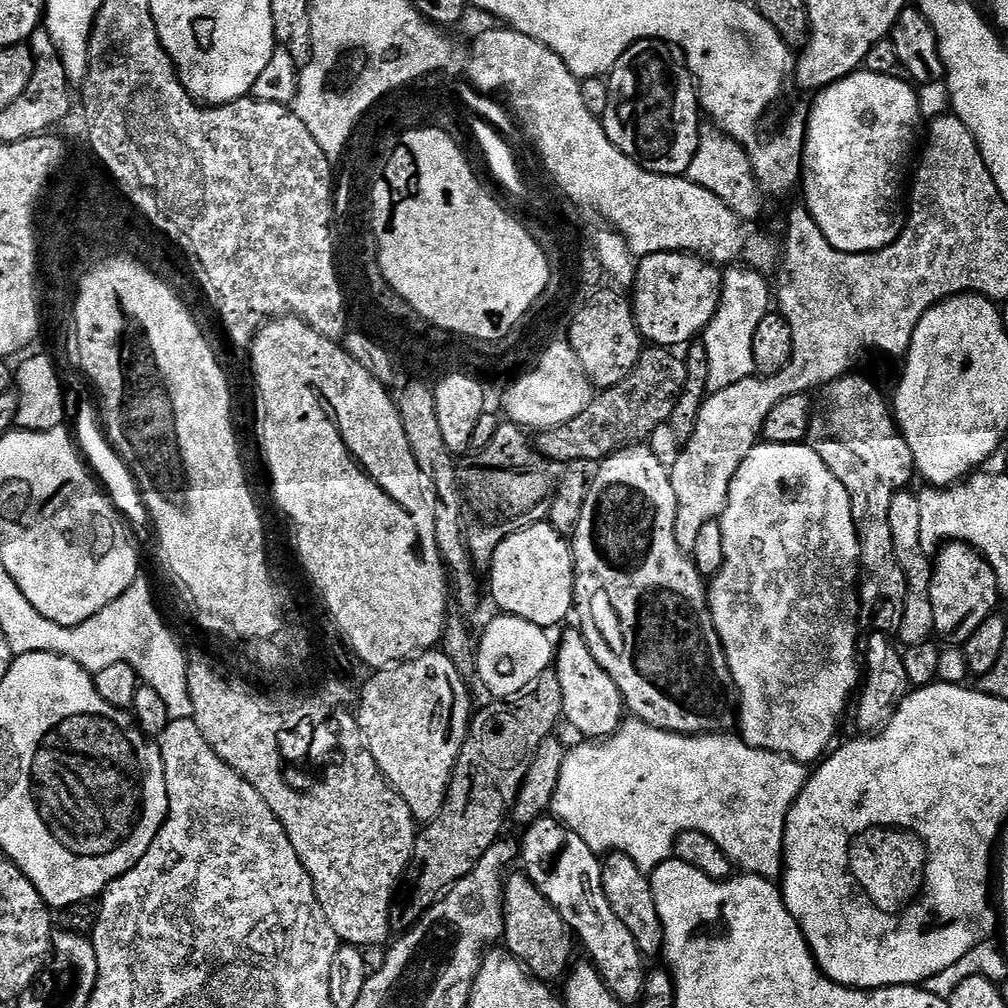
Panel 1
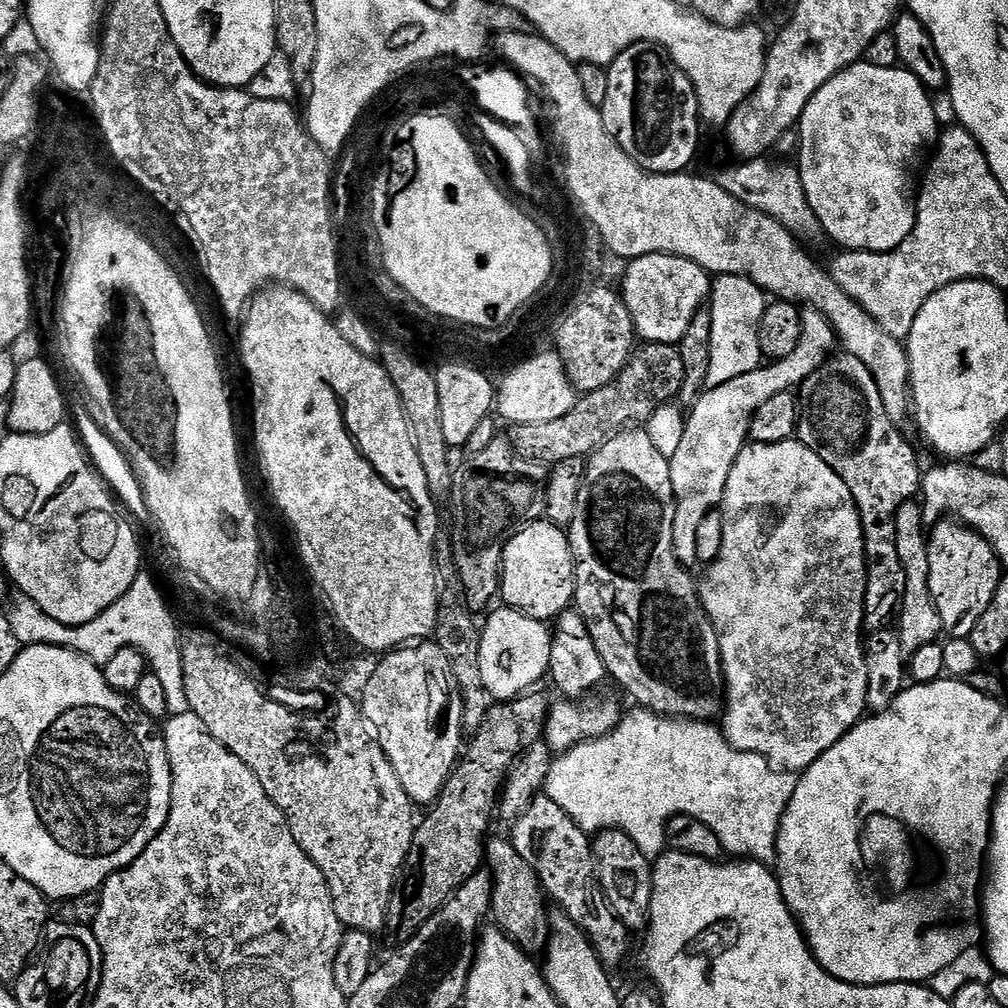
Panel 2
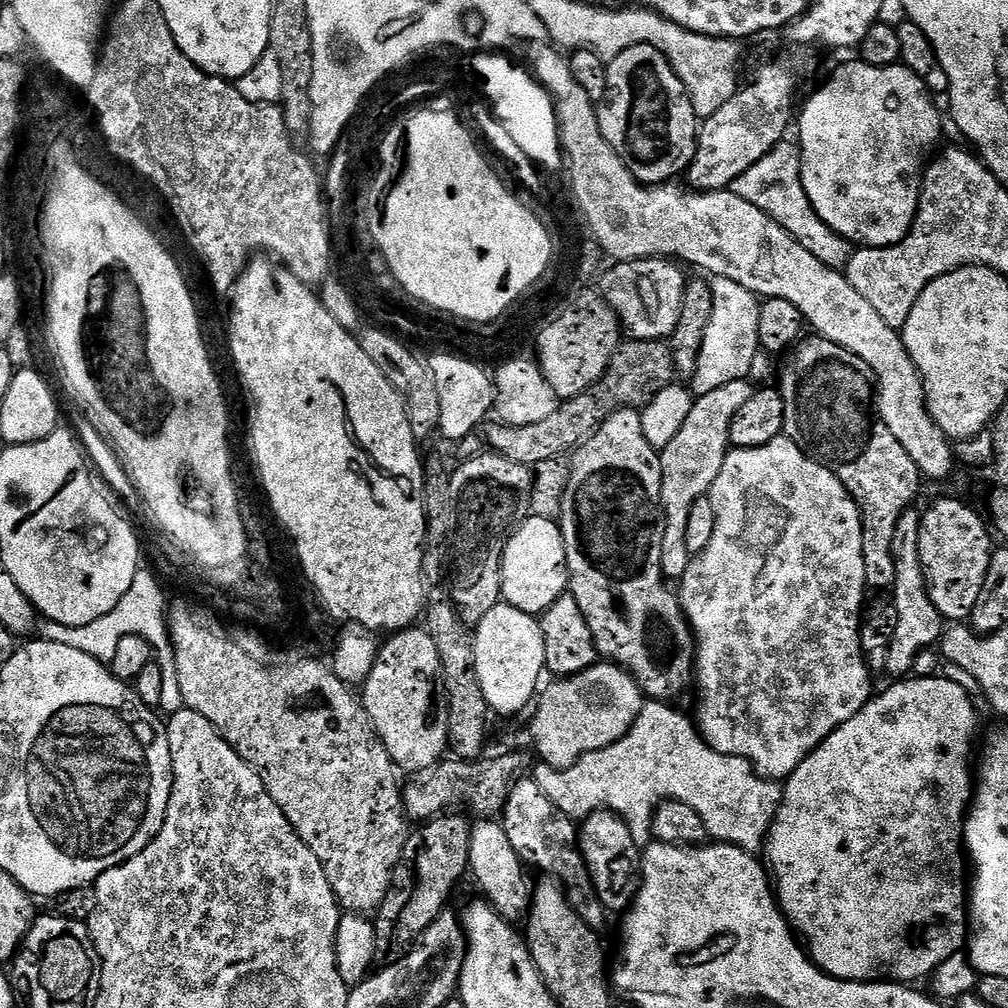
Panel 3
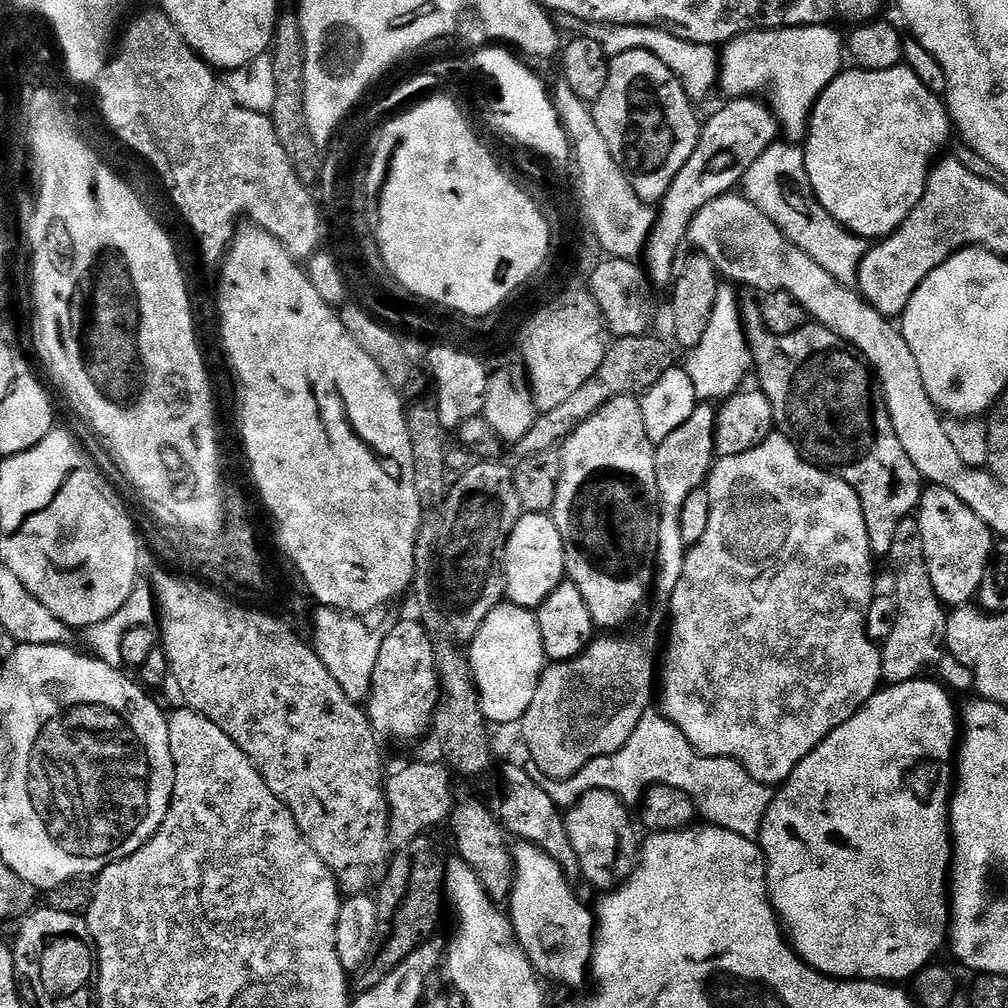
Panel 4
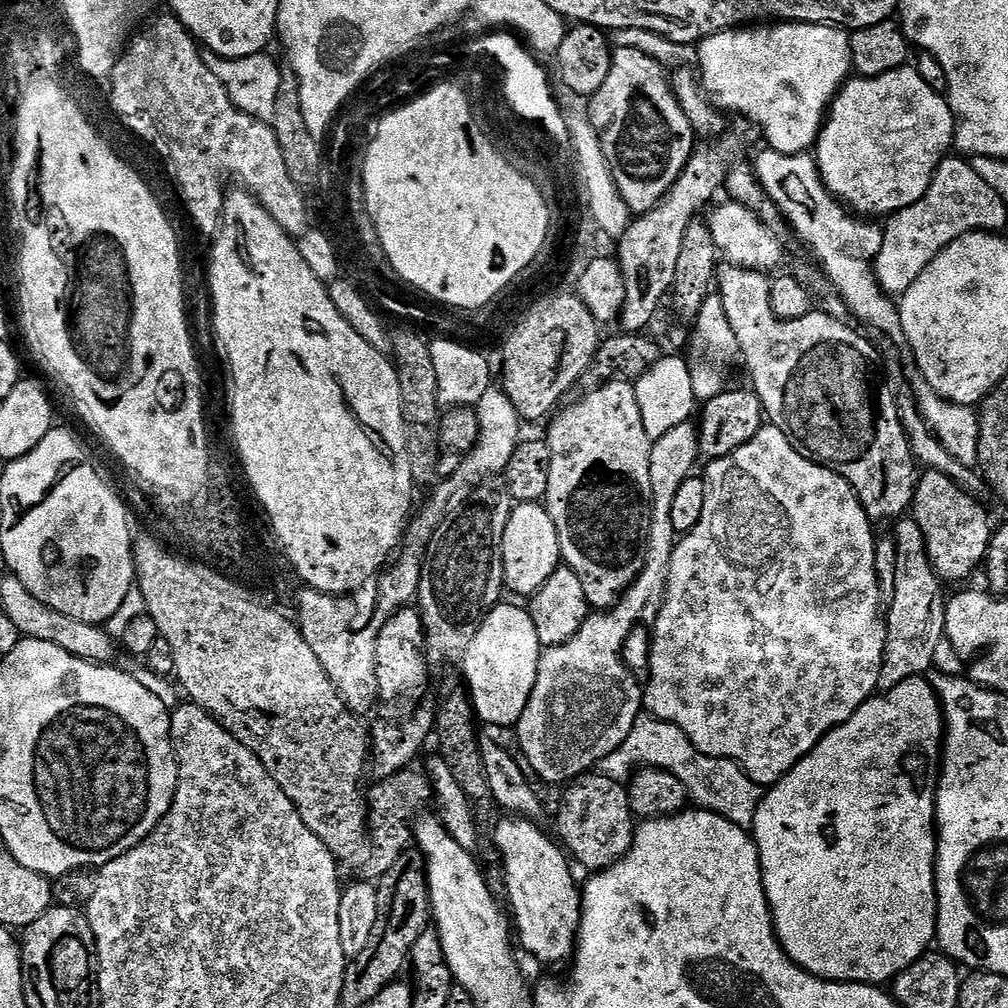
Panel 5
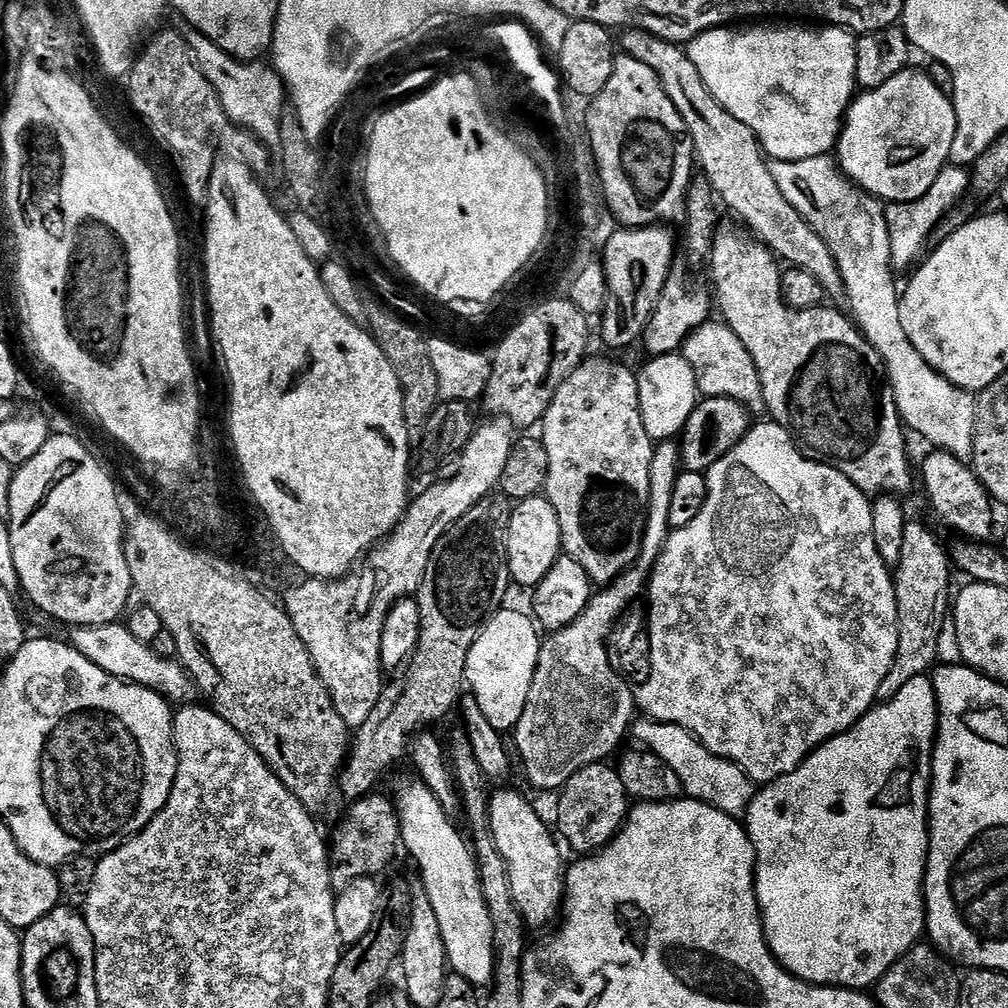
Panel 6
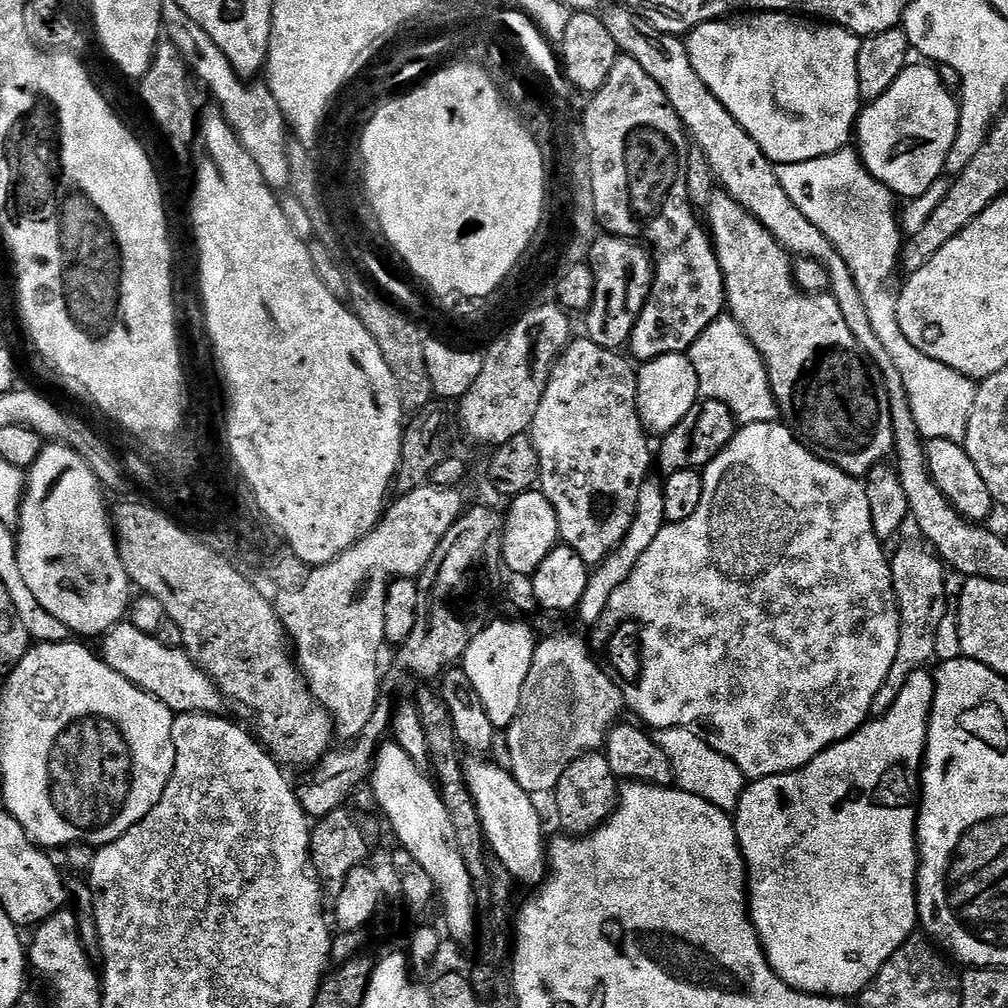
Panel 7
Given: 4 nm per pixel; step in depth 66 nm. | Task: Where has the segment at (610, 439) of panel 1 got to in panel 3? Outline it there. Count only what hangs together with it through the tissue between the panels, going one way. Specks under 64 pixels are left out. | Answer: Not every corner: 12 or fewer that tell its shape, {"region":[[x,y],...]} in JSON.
{"region":[[628,338],[604,377],[534,426],[488,422],[491,451],[535,469],[676,379],[665,341]]}

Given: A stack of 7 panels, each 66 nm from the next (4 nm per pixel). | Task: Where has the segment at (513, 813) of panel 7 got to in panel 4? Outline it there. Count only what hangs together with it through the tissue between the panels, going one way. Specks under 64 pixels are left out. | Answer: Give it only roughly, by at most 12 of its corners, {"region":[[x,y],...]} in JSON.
{"region":[[512,848],[510,919],[545,981],[589,983],[597,917],[565,869]]}

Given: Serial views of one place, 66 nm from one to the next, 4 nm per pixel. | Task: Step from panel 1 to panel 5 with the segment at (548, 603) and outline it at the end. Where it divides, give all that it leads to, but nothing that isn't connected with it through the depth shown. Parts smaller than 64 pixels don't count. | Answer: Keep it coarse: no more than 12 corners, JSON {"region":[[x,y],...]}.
{"region":[[517,503],[502,538],[504,583],[531,598],[562,561],[543,503]]}

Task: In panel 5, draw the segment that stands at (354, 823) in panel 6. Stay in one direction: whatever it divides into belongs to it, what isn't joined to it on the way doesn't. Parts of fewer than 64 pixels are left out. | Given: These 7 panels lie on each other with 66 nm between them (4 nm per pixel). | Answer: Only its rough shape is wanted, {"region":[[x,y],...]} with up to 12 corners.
{"region":[[423,771],[375,781],[367,793],[370,840],[364,864],[379,881],[414,840],[433,803]]}

